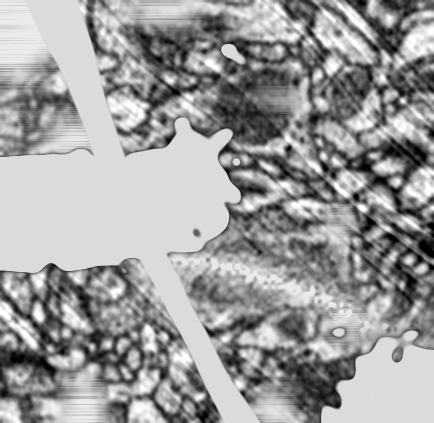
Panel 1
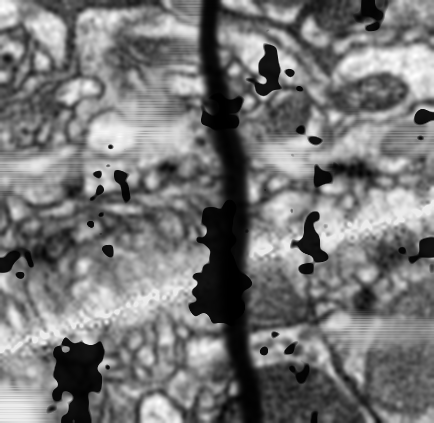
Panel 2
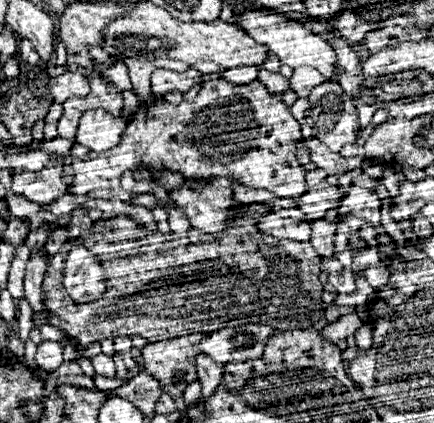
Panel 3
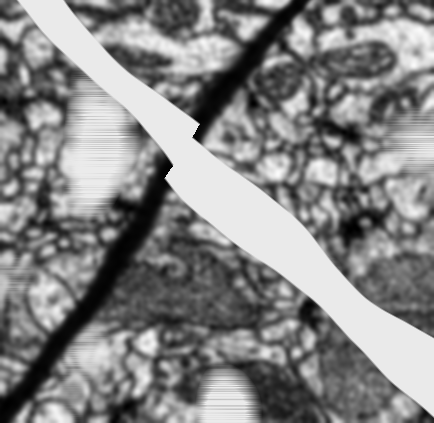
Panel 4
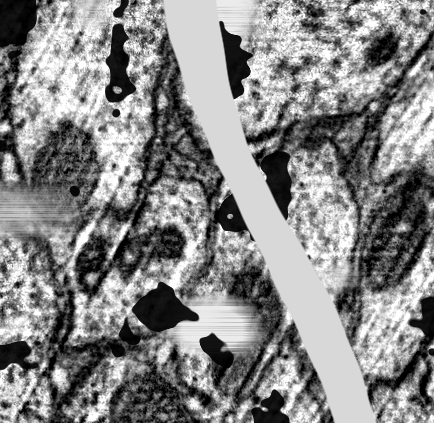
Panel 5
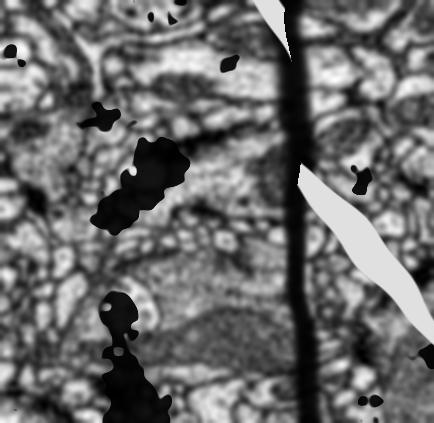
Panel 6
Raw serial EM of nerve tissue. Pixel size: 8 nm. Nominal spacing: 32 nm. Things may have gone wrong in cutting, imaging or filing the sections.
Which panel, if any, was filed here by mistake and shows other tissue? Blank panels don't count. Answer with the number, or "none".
5

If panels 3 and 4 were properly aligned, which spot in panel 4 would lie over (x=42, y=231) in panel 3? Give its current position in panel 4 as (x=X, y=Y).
(x=6, y=258)

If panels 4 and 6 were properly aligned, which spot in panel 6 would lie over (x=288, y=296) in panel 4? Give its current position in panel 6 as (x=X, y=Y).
(x=341, y=334)

